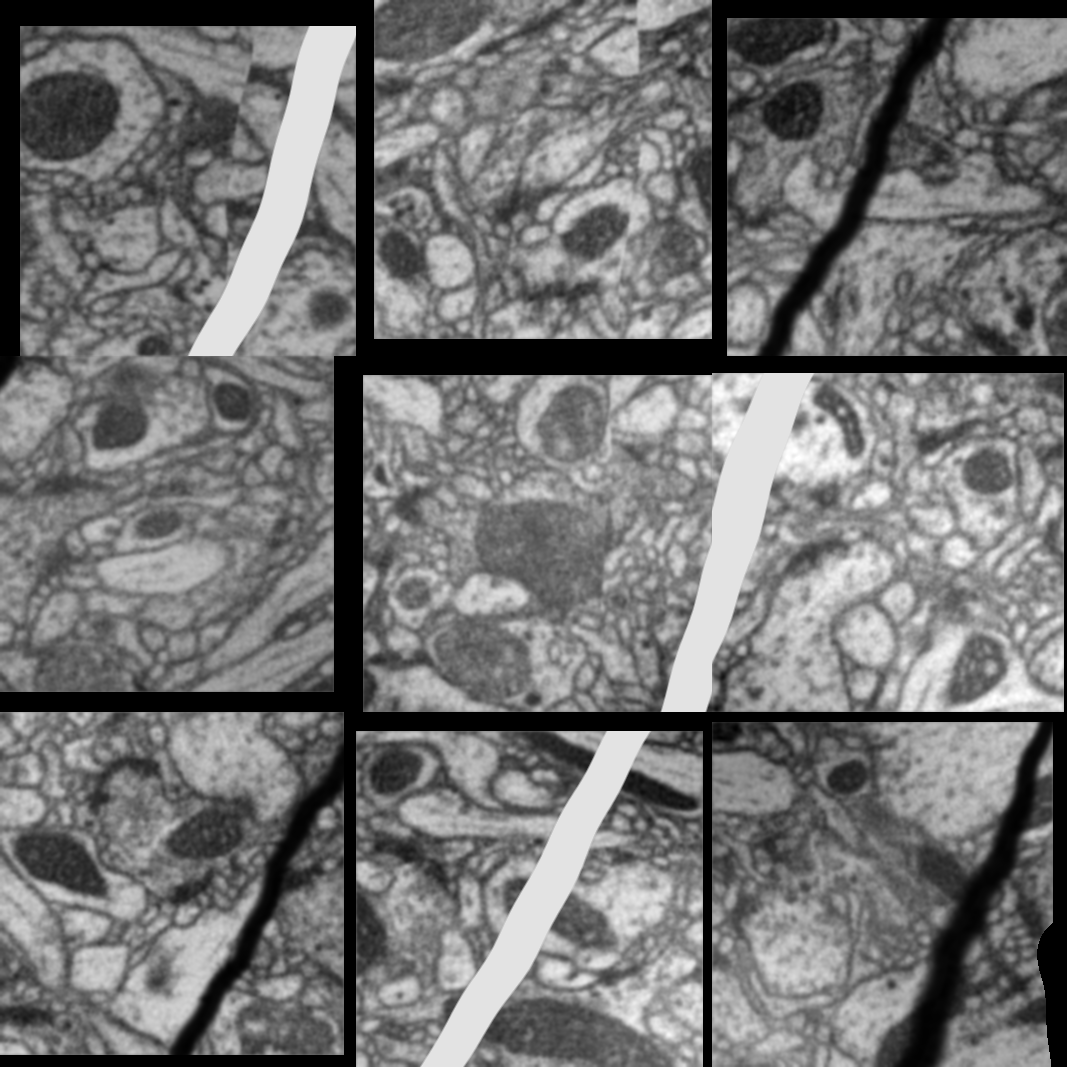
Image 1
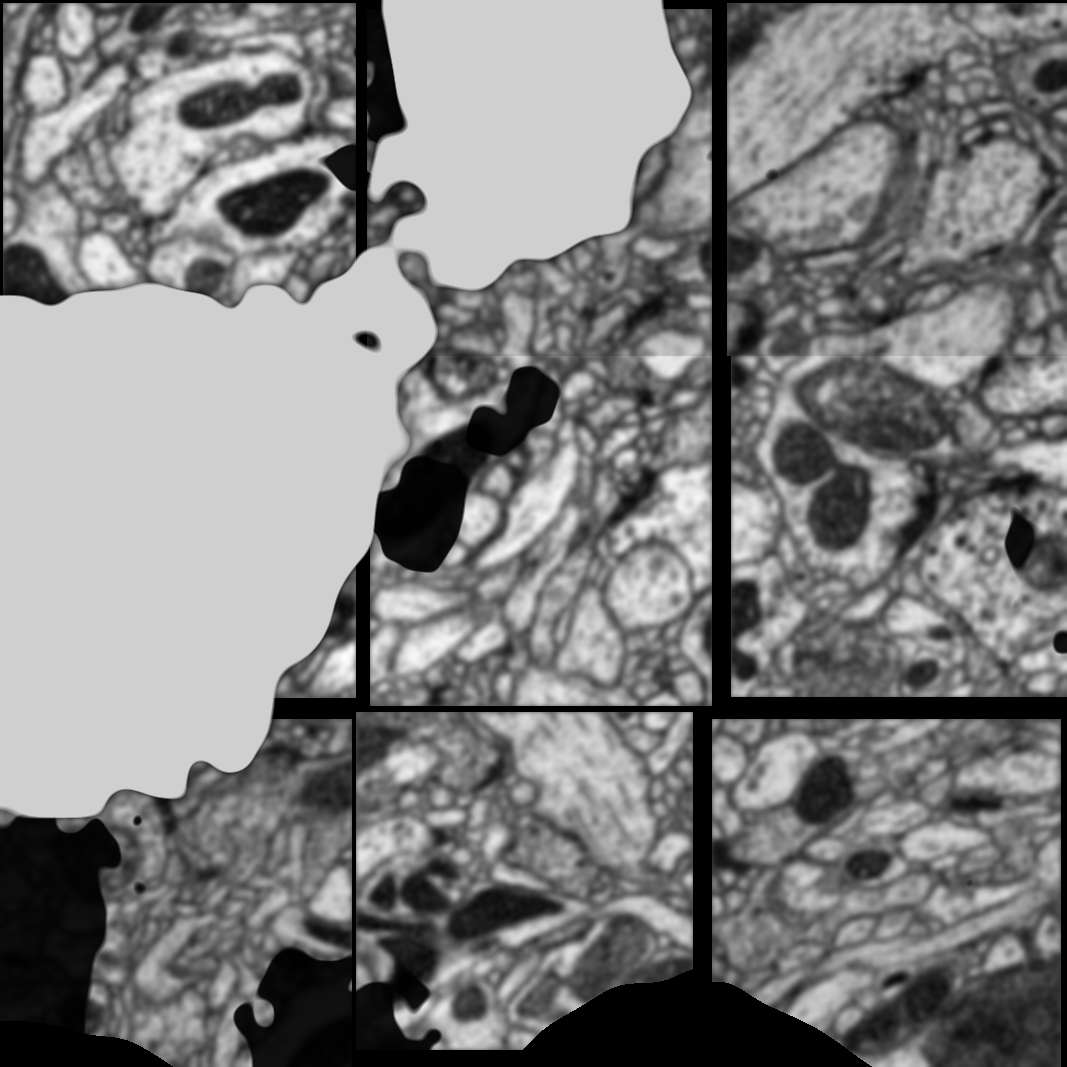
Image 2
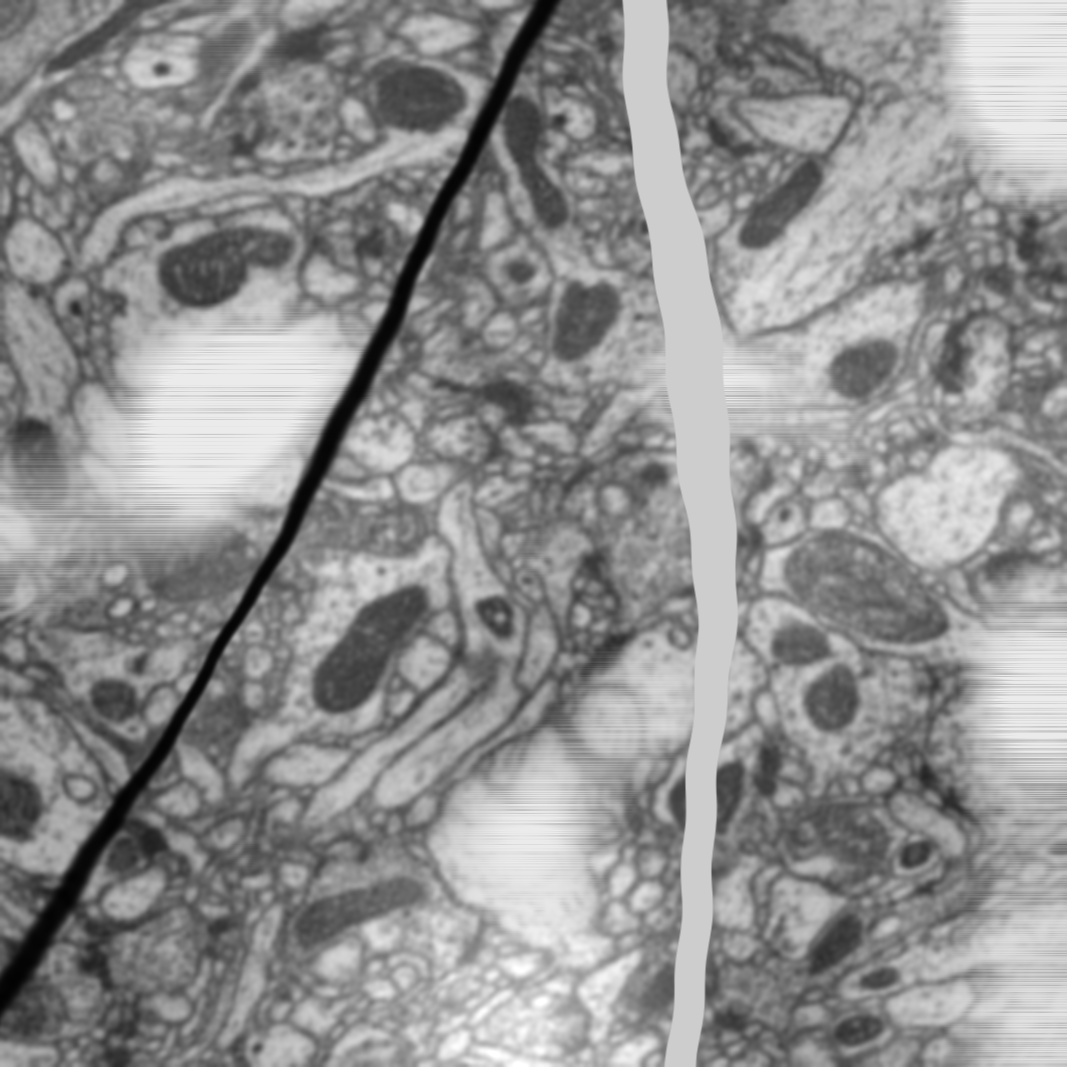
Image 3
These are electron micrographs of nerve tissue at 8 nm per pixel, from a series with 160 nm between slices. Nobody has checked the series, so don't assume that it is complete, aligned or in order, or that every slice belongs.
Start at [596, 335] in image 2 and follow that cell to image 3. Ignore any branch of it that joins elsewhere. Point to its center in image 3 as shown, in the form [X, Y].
[626, 402]

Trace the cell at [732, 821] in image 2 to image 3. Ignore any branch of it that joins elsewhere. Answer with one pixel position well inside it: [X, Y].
[740, 948]

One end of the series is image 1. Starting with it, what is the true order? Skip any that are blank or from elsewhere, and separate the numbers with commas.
1, 3, 2

